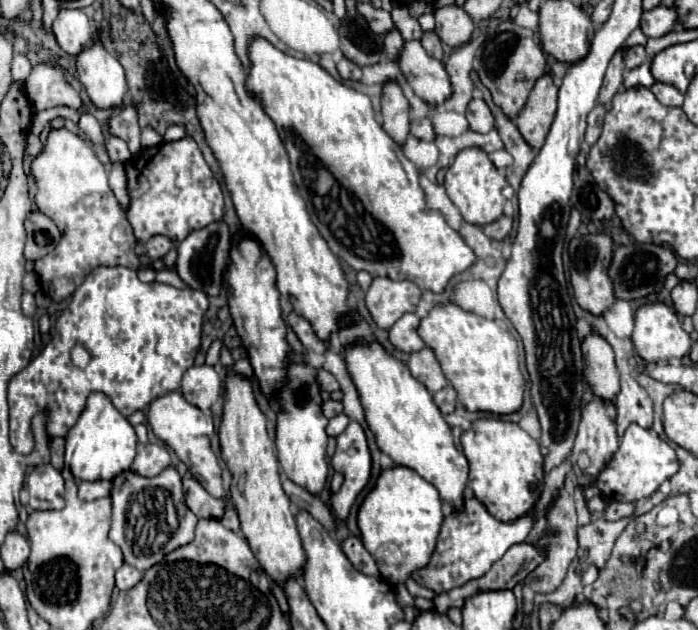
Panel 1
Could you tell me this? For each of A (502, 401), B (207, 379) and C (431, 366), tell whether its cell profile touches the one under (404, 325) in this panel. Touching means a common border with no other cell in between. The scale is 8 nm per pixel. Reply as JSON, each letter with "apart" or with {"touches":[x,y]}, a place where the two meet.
{"A":{"touches":[420,335]},"B":"apart","C":{"touches":[418,350]}}

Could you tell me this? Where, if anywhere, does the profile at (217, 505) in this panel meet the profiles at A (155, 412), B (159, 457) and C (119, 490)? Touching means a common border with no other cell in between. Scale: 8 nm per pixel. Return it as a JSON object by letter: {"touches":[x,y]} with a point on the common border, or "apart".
{"A":{"touches":[206,490]},"B":"apart","C":{"touches":[186,502]}}

